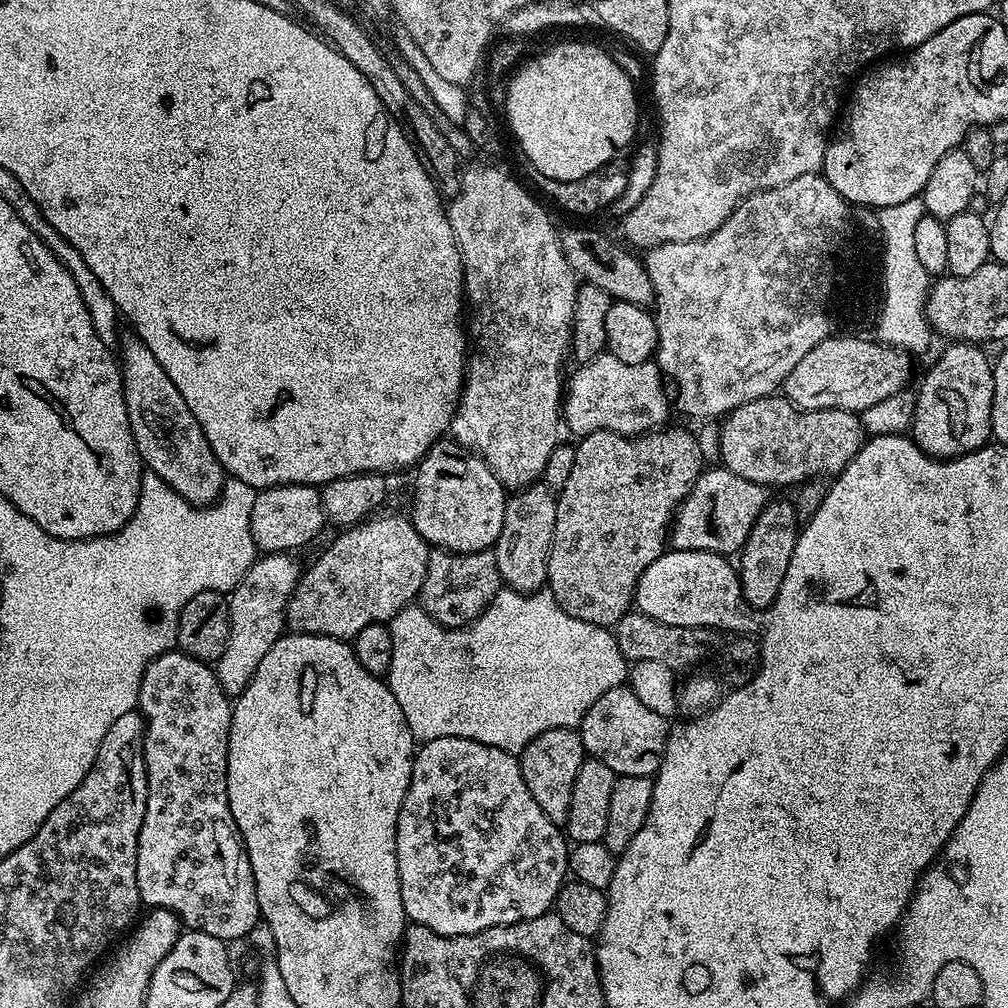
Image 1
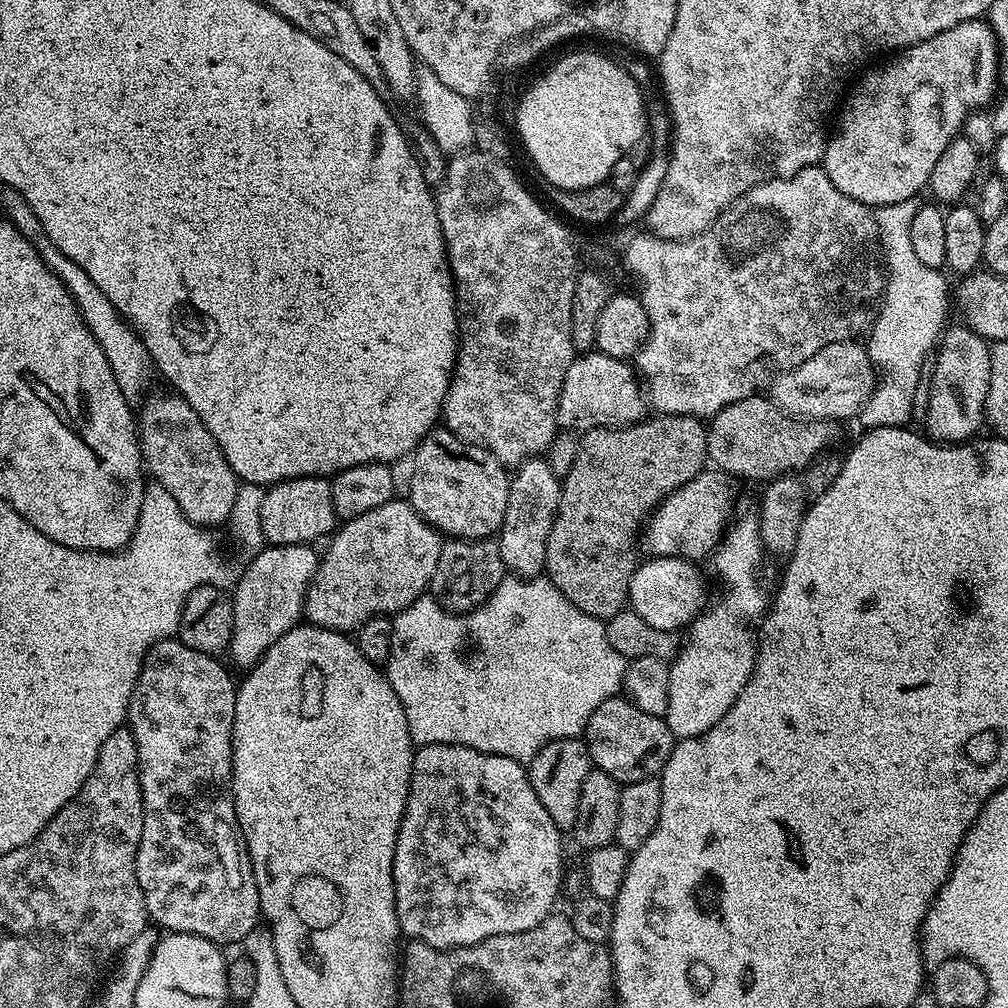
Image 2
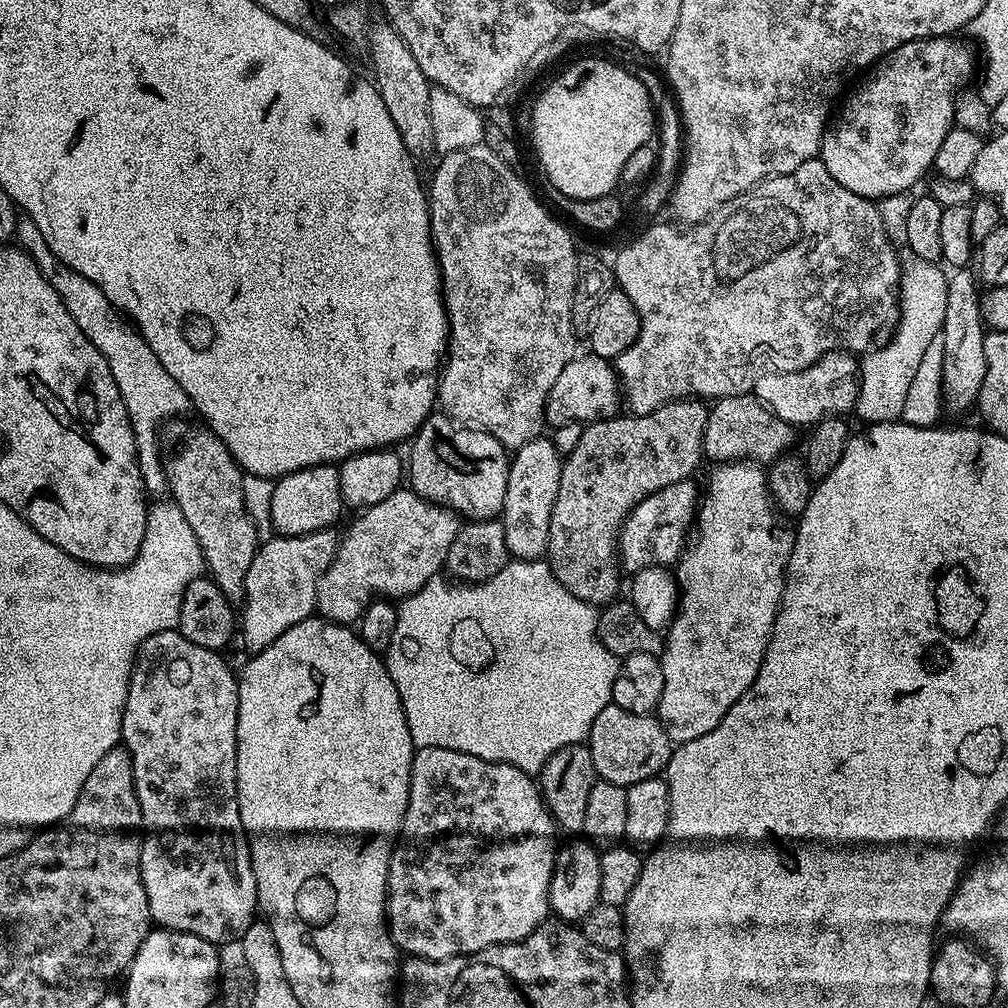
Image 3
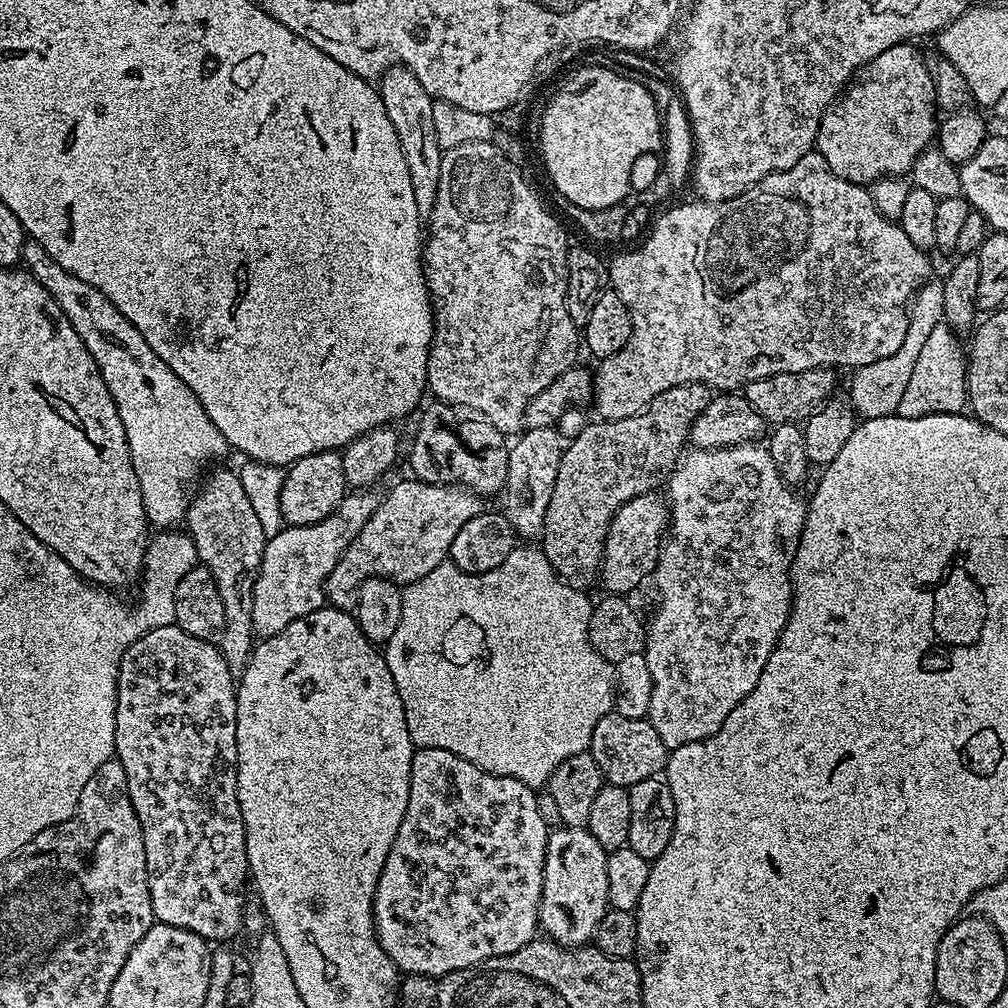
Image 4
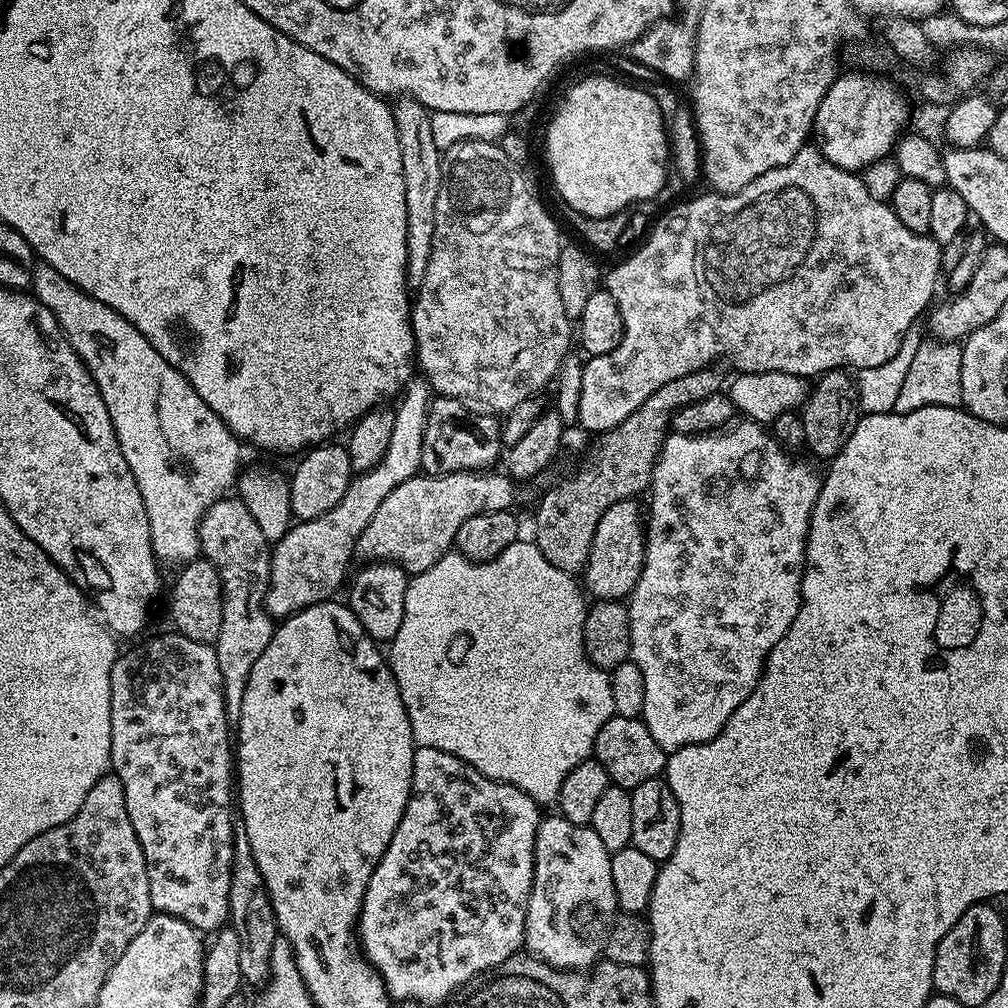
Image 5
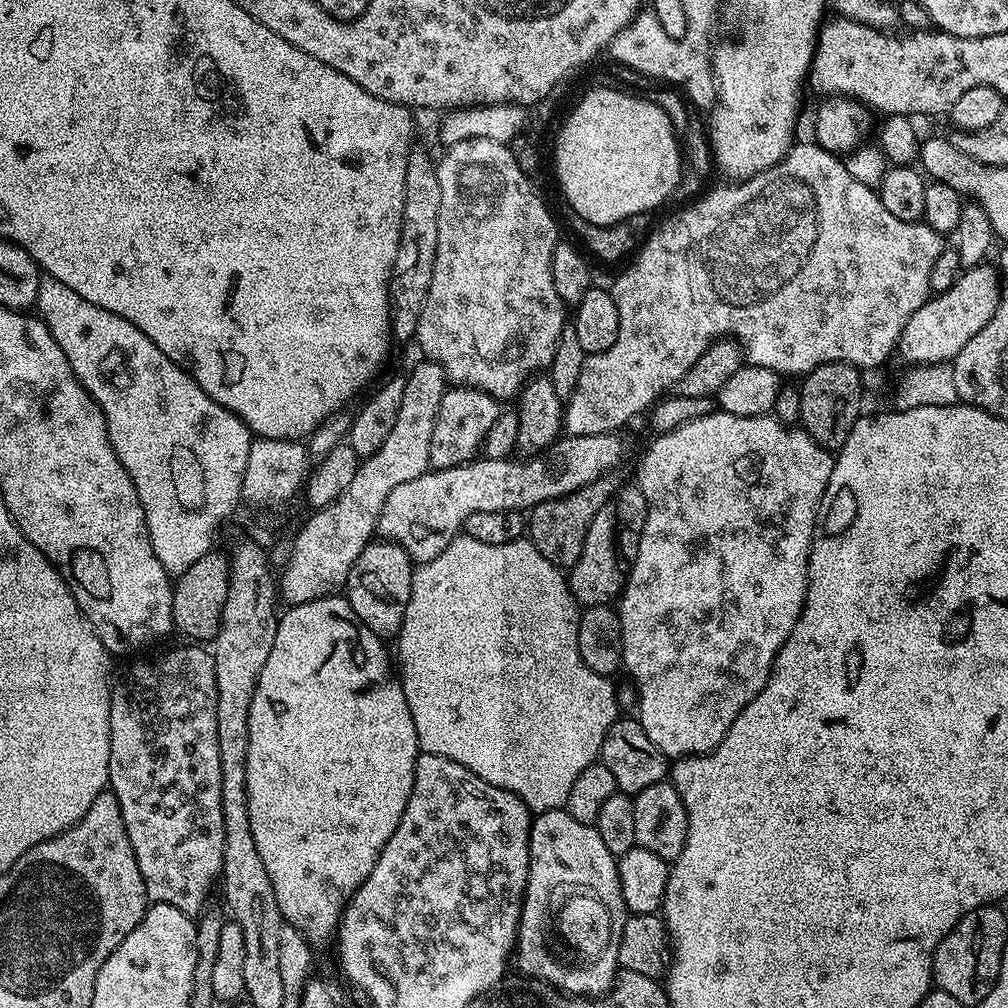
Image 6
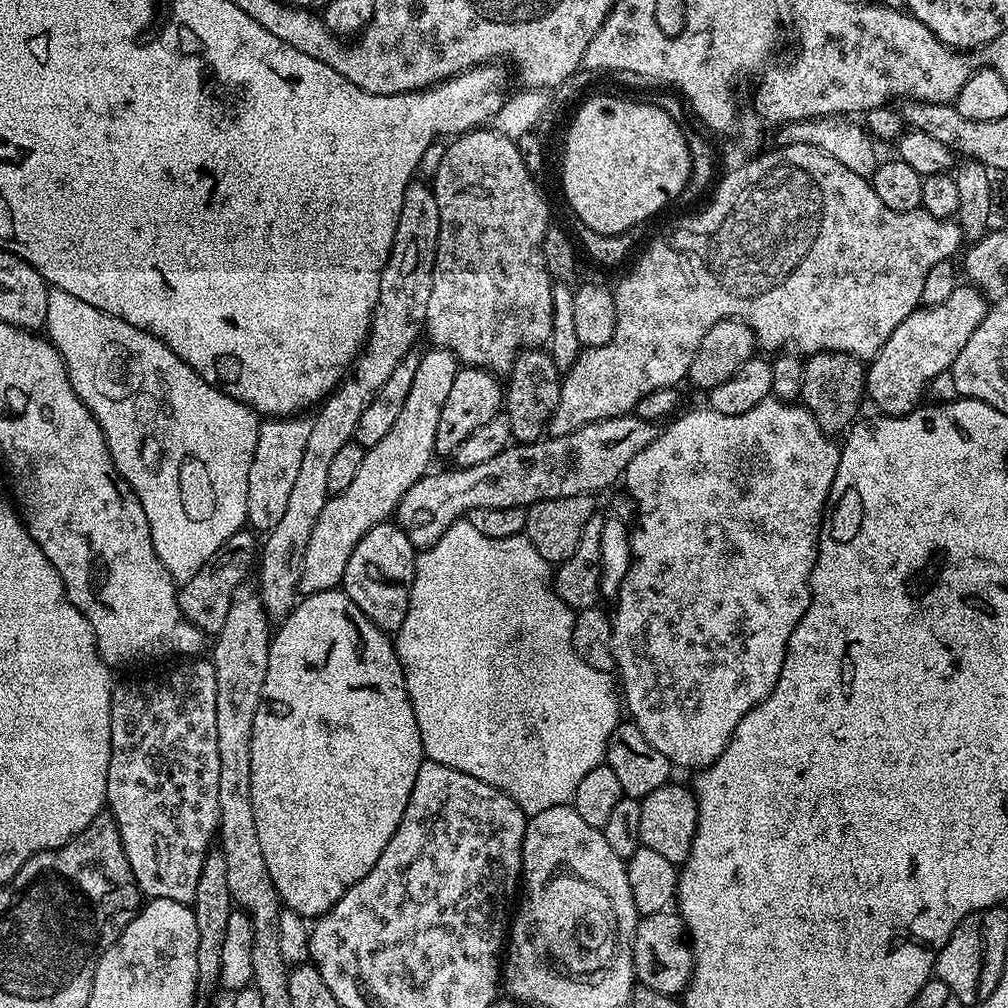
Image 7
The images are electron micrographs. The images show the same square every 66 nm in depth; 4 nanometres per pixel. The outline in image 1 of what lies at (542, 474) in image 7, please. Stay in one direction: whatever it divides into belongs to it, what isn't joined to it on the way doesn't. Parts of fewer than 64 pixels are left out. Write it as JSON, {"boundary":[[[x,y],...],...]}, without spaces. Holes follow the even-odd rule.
{"boundary":[[[388,511],[373,514],[362,523],[343,529],[340,537],[309,568],[307,565],[288,603],[286,624],[292,632],[351,641],[358,630],[366,630],[366,626],[391,622],[403,608],[409,607],[419,597],[420,587],[426,578],[430,546],[422,534],[418,534],[407,515],[399,516]]]}

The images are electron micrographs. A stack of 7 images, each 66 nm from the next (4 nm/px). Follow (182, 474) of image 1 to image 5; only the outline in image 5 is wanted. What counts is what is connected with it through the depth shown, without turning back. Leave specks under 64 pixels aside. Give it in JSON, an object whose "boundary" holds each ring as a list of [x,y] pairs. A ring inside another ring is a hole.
{"boundary":[[[243,499],[216,500],[206,510],[200,523],[200,550],[203,559],[209,560],[218,570],[222,586],[222,630],[214,645],[218,654],[218,670],[222,670],[222,688],[229,721],[236,722],[242,710],[246,684],[254,662],[262,658],[262,650],[270,646],[274,631],[274,617],[264,609],[266,590],[270,582],[272,548],[262,534],[262,526],[250,514]]]}

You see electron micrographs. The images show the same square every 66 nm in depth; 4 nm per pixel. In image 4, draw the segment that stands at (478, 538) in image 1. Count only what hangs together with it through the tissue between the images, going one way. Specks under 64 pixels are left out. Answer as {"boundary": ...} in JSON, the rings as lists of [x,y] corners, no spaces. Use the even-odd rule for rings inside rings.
{"boundary":[[[432,402],[432,405],[421,411],[420,425],[416,428],[416,437],[412,440],[412,449],[407,449],[406,460],[412,467],[411,475],[423,484],[458,484],[462,488],[470,488],[481,497],[489,498],[501,491],[508,473],[508,450],[510,447],[505,433],[500,432],[491,422],[483,418],[468,418],[463,420],[461,413],[451,404]]]}

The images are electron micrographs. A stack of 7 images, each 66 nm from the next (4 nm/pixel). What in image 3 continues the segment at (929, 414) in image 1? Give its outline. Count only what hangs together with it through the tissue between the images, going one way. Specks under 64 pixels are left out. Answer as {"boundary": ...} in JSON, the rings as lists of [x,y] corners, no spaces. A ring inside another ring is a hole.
{"boundary":[[[967,267],[958,268],[948,276],[946,318],[944,329],[939,334],[945,350],[941,382],[943,407],[948,412],[949,410],[964,412],[971,404],[973,407],[977,403],[982,390],[982,382],[986,376],[986,350],[984,349],[986,328],[984,314],[980,310],[982,288],[978,283],[977,273],[968,271]]]}

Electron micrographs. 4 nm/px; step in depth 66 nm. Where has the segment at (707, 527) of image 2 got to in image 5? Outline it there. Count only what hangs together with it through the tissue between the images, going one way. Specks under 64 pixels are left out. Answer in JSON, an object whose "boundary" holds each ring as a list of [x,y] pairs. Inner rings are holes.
{"boundary":[[[635,499],[614,502],[598,520],[598,530],[594,530],[594,542],[590,544],[590,554],[582,573],[582,584],[589,597],[623,601],[632,595],[642,574],[646,543],[646,520],[641,505],[639,508],[636,503]]]}

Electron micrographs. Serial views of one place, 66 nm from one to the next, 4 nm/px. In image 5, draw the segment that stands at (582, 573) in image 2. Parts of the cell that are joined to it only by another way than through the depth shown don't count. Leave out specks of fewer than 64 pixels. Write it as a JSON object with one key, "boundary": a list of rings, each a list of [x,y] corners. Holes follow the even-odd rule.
{"boundary":[[[709,366],[702,370],[694,370],[694,374],[682,374],[682,378],[674,378],[674,382],[666,382],[657,392],[650,394],[626,422],[614,426],[614,430],[601,432],[595,437],[596,445],[584,464],[584,469],[577,476],[569,478],[565,484],[556,484],[540,500],[536,508],[536,536],[534,543],[550,558],[554,566],[558,566],[560,572],[571,572],[573,574],[583,573],[584,564],[588,561],[590,544],[594,542],[594,530],[598,530],[598,520],[614,502],[619,500],[630,500],[639,497],[639,492],[649,487],[652,483],[652,471],[656,465],[656,459],[660,457],[660,451],[664,445],[665,436],[669,435],[672,416],[682,406],[690,406],[702,398],[710,398],[721,391],[720,376],[715,367]]]}

